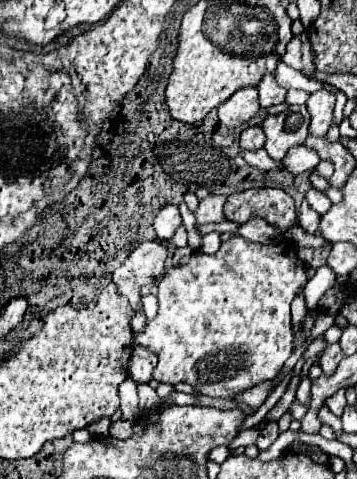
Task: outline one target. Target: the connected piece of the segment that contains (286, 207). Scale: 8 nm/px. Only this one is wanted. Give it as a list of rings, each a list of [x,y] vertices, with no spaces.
[[[250,188],[228,196],[224,206],[226,220],[248,222],[252,218],[264,218],[268,224],[280,230],[284,236],[292,226],[296,226],[294,200],[284,190],[276,188]]]

